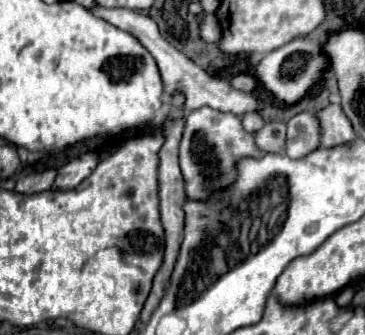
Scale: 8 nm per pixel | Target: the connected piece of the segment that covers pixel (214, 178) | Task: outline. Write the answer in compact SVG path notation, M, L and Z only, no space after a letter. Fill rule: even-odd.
M208 106L190 112L184 126L184 138L180 142L186 196L190 200L206 202L214 192L224 190L236 182L236 162L240 162L240 158L260 158L260 154L264 152L256 146L254 136L242 128L238 116L218 112Z

